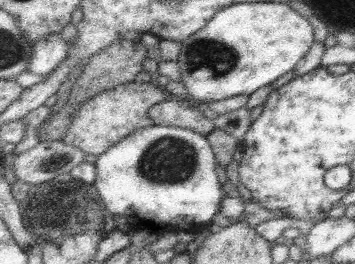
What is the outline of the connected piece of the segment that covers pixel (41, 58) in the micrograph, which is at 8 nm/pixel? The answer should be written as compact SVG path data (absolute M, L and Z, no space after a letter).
M59 31L39 39L32 44L26 71L35 75L47 75L61 63L62 59L65 59L67 48L68 43L61 40Z

